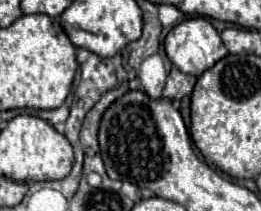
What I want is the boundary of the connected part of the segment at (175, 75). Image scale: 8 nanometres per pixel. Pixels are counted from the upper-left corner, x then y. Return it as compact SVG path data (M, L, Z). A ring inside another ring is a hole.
M172 68L162 96L168 100L182 100L184 96L188 96L194 90L194 84L196 84L196 76L184 74L178 68Z

